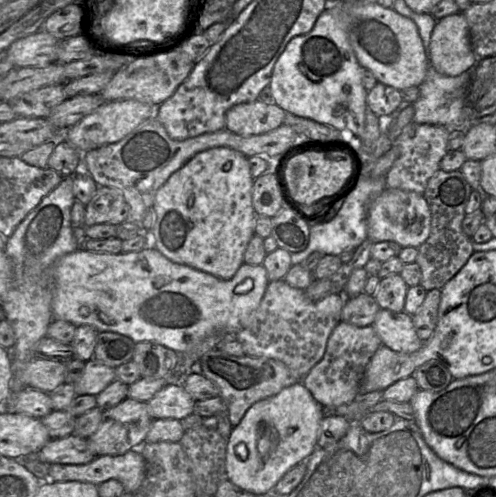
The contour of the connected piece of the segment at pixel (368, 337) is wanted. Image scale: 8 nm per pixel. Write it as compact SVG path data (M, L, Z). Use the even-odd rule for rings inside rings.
M340 321L330 334L322 359L302 379L313 398L326 410L352 402L361 392L360 385L372 356L382 345L374 327L358 327Z

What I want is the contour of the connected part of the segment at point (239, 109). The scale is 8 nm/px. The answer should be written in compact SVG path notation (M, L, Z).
M260 100L231 107L225 116L225 128L240 136L260 135L285 123L286 112L273 104Z

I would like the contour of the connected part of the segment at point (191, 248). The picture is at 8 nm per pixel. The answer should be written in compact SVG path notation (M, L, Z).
M228 147L199 152L156 193L152 207L155 223L146 233L152 246L172 262L231 279L244 263L244 253L255 235L254 180L248 157L241 152Z

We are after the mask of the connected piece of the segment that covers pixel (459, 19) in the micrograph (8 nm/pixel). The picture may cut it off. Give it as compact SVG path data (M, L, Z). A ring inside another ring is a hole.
M461 11L437 21L429 47L432 66L445 76L459 76L479 61Z

